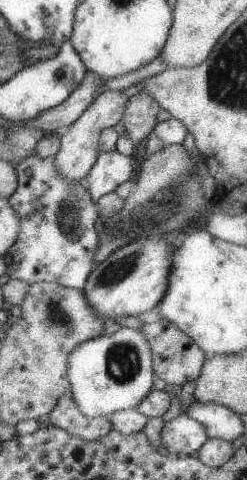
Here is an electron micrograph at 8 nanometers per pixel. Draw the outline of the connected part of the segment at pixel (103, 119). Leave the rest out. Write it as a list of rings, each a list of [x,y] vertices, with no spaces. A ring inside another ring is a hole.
[[[106,90],[98,95],[84,112],[68,127],[68,130],[61,135],[61,143],[58,152],[54,155],[54,166],[56,172],[70,180],[70,182],[79,182],[86,180],[88,173],[97,160],[98,143],[100,133],[104,128],[114,127],[121,122],[122,116],[126,110],[130,98],[120,90]]]

